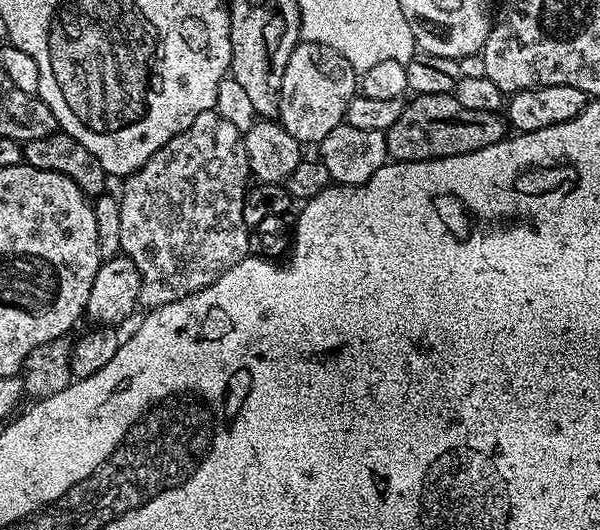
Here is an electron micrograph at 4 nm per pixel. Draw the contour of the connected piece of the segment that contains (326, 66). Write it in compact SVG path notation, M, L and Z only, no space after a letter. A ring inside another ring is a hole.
M301 42L290 54L290 62L286 62L286 74L282 74L278 123L301 146L319 145L334 126L345 123L348 107L357 92L358 73L342 54L321 44Z

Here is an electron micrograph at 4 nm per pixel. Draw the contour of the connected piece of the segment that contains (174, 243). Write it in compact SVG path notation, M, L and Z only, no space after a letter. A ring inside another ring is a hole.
M213 110L198 114L198 118L194 118L194 122L189 128L182 130L174 138L170 138L170 142L166 142L166 146L159 148L141 168L127 177L123 184L124 189L121 190L120 194L118 193L121 218L120 252L130 257L138 266L140 271L140 304L143 307L146 306L145 309L161 308L170 302L178 302L190 294L200 292L218 278L222 278L222 274L226 274L226 270L230 270L230 266L242 262L245 256L249 255L248 236L250 236L250 229L246 226L242 214L244 194L250 184L248 155L246 154L244 137L238 130L238 126L226 122L226 118L222 118L219 112Z

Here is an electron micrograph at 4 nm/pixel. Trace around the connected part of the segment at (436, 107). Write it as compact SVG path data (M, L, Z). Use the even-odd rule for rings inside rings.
M426 93L413 95L404 105L398 122L387 130L388 155L401 164L417 164L423 160L445 160L482 150L505 139L506 120L503 115L486 110L466 110L455 95Z

